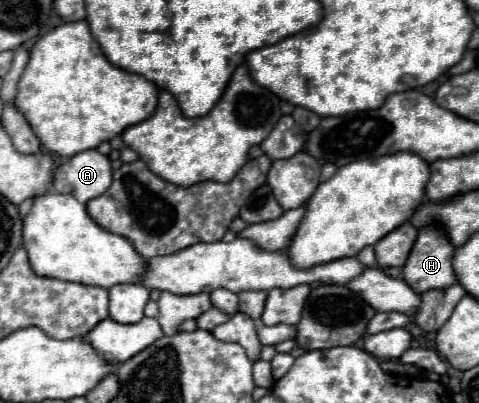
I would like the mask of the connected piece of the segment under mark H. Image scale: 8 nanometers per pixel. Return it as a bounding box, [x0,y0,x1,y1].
[404,226,456,294]

